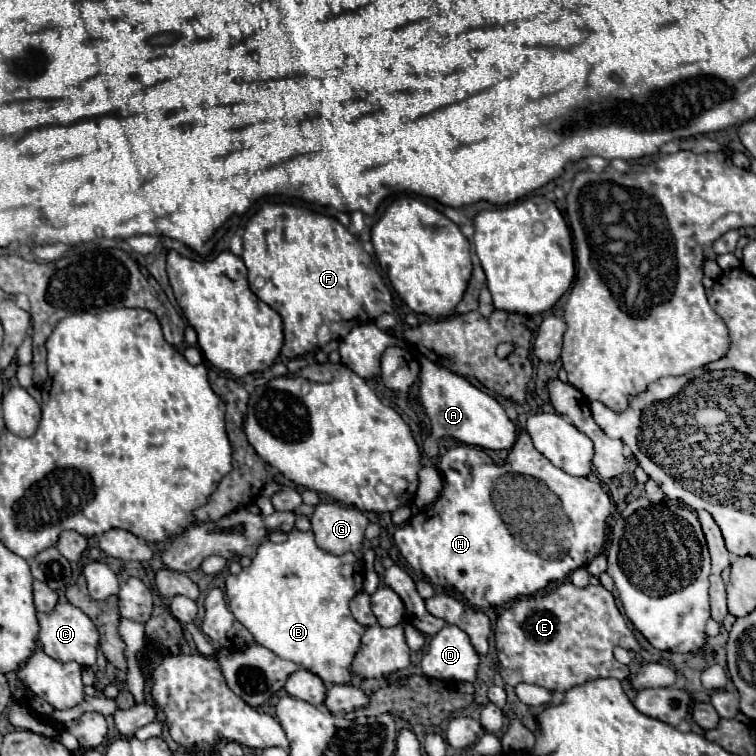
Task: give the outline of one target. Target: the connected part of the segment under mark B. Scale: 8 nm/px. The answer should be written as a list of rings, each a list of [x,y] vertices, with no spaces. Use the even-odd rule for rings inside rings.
[[[294,529],[288,533],[288,539],[284,543],[264,541],[258,547],[258,553],[252,559],[250,567],[242,569],[238,575],[226,577],[224,593],[230,611],[252,633],[256,645],[270,649],[282,659],[302,665],[302,669],[318,675],[324,683],[352,683],[350,663],[354,659],[354,653],[358,651],[364,627],[354,621],[348,605],[350,599],[360,593],[362,583],[363,575],[356,571],[356,557],[352,553],[346,553],[342,557],[330,555],[316,545],[312,531],[302,533]]]

